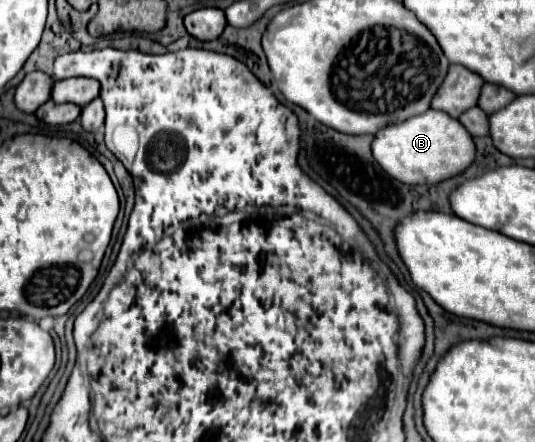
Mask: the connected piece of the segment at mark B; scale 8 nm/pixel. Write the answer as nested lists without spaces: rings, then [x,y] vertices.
[[[428,109],[402,123],[392,123],[380,129],[372,141],[372,155],[382,169],[394,179],[408,185],[434,185],[452,175],[462,173],[474,161],[474,143],[464,125],[448,117],[444,111]]]

